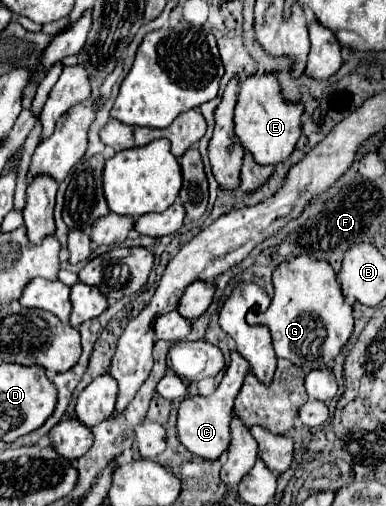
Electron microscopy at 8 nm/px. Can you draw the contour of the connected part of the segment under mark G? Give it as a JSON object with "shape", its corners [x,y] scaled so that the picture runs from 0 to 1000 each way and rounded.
{"shape":[[[777,502],[725,518],[705,538],[710,585],[689,617],[655,615],[637,623],[642,640],[689,640],[705,660],[715,704],[751,711],[788,735],[860,719],[870,700],[902,676],[917,628],[912,609],[891,597],[870,538],[850,518]]]}

